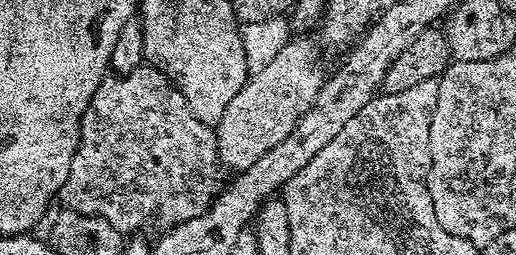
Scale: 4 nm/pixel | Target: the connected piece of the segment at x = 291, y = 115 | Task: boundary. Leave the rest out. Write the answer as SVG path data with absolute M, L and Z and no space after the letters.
M302 36L298 42L290 40L262 68L262 72L252 74L248 83L230 100L226 112L220 123L217 123L214 133L216 135L216 151L220 154L221 167L239 172L261 159L266 152L286 140L304 114L315 105L320 90L326 81L316 62L316 46L311 42L311 37Z

